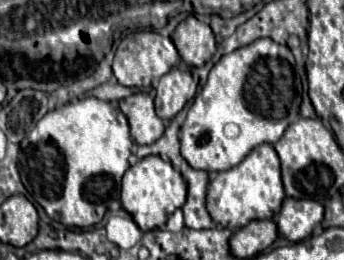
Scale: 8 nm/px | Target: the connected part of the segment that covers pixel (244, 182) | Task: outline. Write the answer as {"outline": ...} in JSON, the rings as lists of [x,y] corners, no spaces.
{"outline":[[[260,144],[256,146],[238,166],[218,172],[208,188],[208,214],[216,224],[222,224],[224,228],[242,228],[252,220],[262,218],[276,218],[282,202],[284,202],[284,188],[280,180],[280,160],[272,144]]]}

